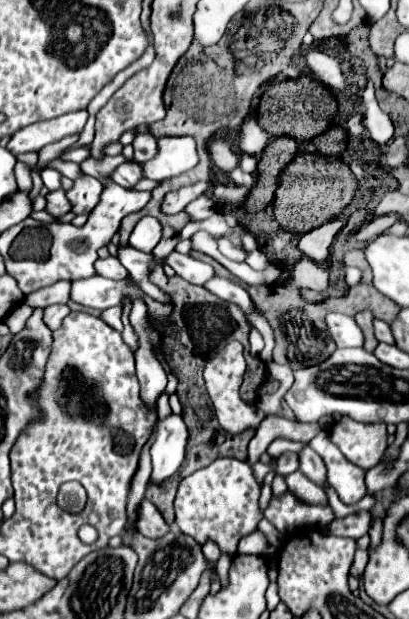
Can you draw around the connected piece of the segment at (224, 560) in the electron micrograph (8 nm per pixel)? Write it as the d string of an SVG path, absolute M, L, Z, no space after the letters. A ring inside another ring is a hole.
M221 552L220 558L216 562L216 571L219 575L220 580L223 580L221 584L227 586L228 584L228 573L231 565L231 557L224 552Z

